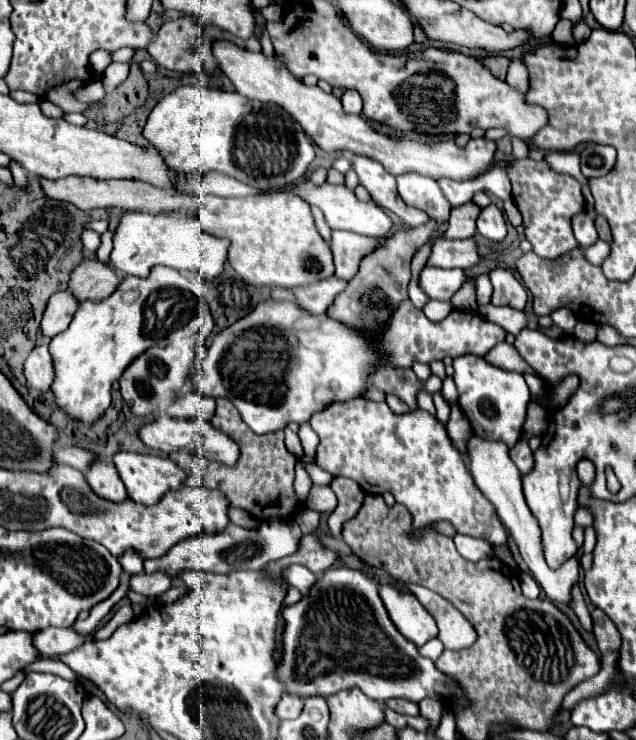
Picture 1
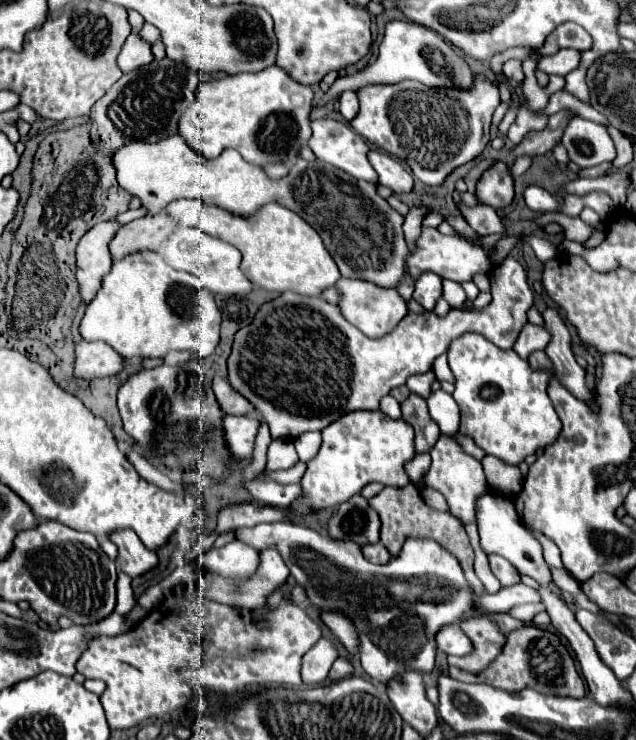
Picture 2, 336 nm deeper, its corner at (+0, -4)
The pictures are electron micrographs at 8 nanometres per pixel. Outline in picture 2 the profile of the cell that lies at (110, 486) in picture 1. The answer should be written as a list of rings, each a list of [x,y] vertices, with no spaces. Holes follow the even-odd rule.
[[[131,529],[113,531],[109,539],[117,545],[119,549],[117,565],[127,575],[137,577],[157,565],[157,555],[151,549],[147,549]]]

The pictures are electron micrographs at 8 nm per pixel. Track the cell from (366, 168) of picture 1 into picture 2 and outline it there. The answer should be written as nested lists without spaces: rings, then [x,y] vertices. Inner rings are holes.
[[[335,119],[311,121],[311,129],[313,129],[313,135],[309,139],[309,147],[313,149],[313,153],[319,161],[329,163],[329,165],[333,165],[333,167],[357,177],[357,179],[377,183],[377,173],[375,173],[375,169],[371,167],[369,159],[367,159],[369,145],[365,143],[363,137],[359,137],[359,133],[355,133],[349,125],[345,125],[341,121],[335,121]]]

